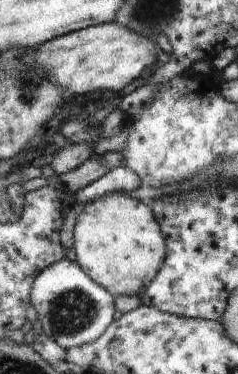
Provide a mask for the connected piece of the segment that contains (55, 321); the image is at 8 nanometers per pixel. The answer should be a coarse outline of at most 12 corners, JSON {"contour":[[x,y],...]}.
{"contour":[[62,258],[31,290],[33,317],[63,348],[98,341],[113,298]]}

